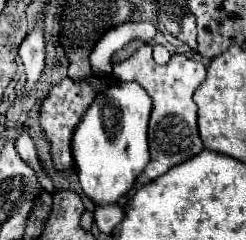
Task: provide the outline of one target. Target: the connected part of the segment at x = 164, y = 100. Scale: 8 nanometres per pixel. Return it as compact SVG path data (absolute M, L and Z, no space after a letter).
M143 44L129 60L117 62L113 66L115 78L129 82L137 80L153 100L151 120L149 120L149 150L151 162L145 168L145 174L155 180L165 174L169 168L193 158L203 150L199 132L197 132L197 106L193 104L193 92L205 80L203 64L187 58L185 54L171 56L165 66L159 66L151 58L151 44Z

